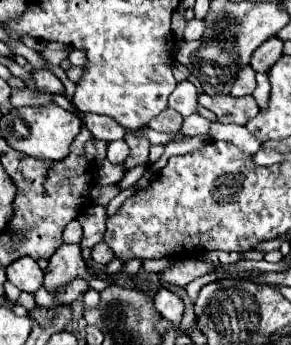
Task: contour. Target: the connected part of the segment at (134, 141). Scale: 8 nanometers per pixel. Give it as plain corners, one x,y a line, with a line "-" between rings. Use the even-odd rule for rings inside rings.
126,133
124,141
130,147
130,155
124,161
126,169
136,167
140,163
148,163
148,149
150,149
150,141
144,135
134,135
134,133

